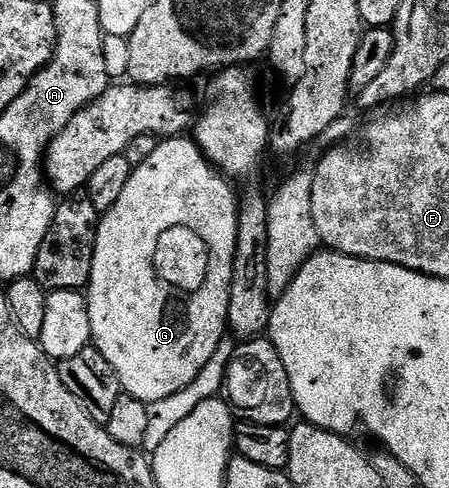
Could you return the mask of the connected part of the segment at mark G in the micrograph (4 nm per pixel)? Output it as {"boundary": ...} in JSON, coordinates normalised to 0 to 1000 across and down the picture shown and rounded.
{"boundary":[[[388,281],[359,285],[336,322],[327,322],[316,336],[298,340],[292,371],[283,371],[265,412],[247,420],[247,428],[223,443],[216,461],[216,492],[212,494],[212,527],[194,590],[194,619],[203,650],[205,709],[216,713],[229,732],[238,732],[238,748],[256,756],[269,783],[269,799],[281,809],[301,814],[321,826],[363,822],[383,807],[416,797],[441,773],[461,740],[470,738],[479,715],[488,711],[492,695],[503,693],[510,652],[506,625],[510,623],[510,594],[514,592],[514,559],[519,557],[519,529],[523,527],[523,494],[528,492],[528,426],[532,400],[519,393],[521,377],[494,359],[437,291],[421,281]]]}

